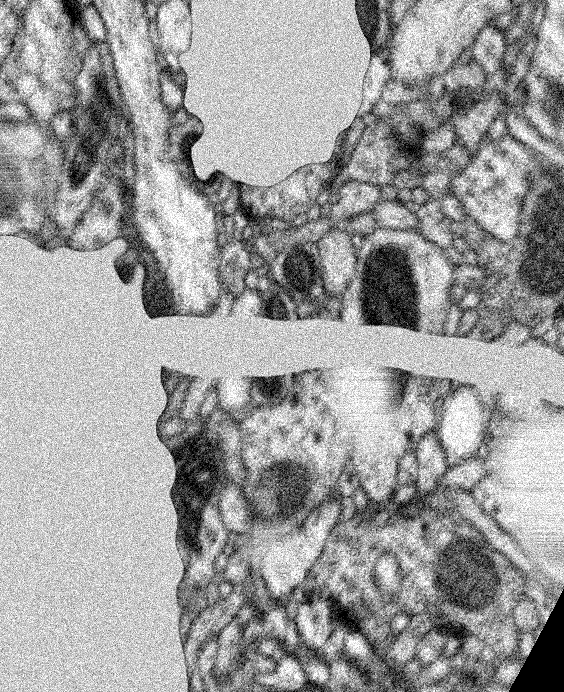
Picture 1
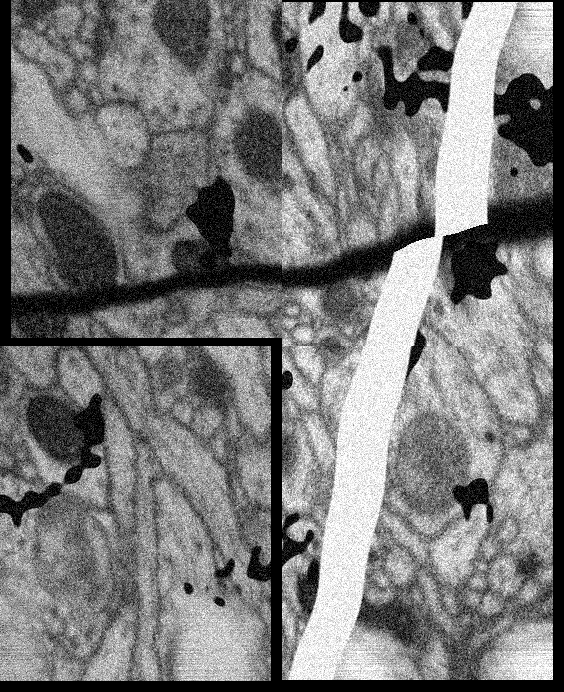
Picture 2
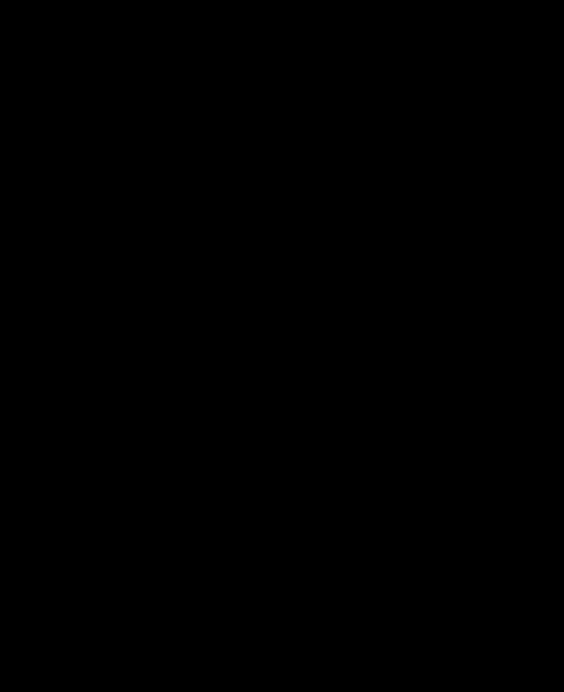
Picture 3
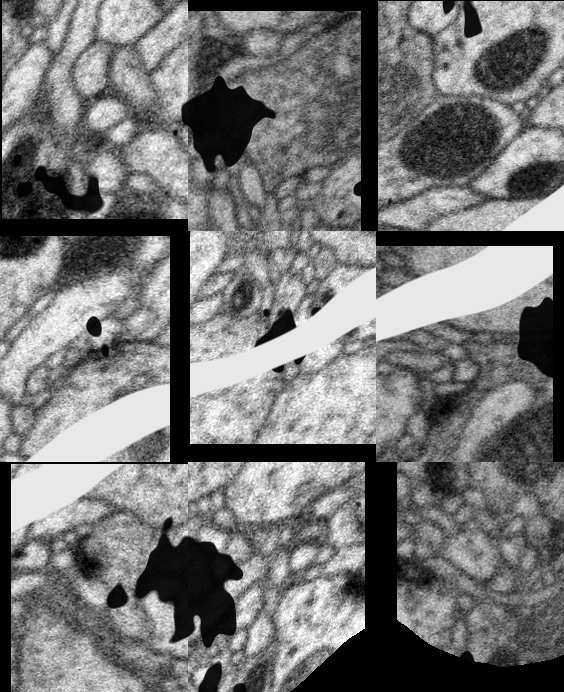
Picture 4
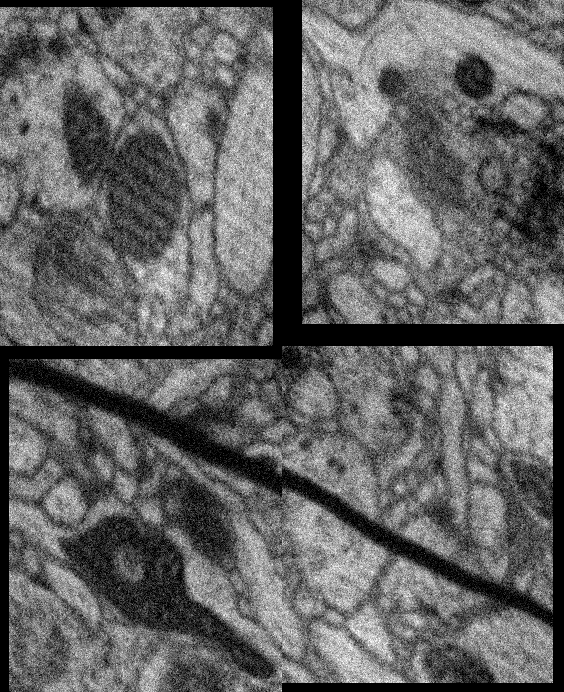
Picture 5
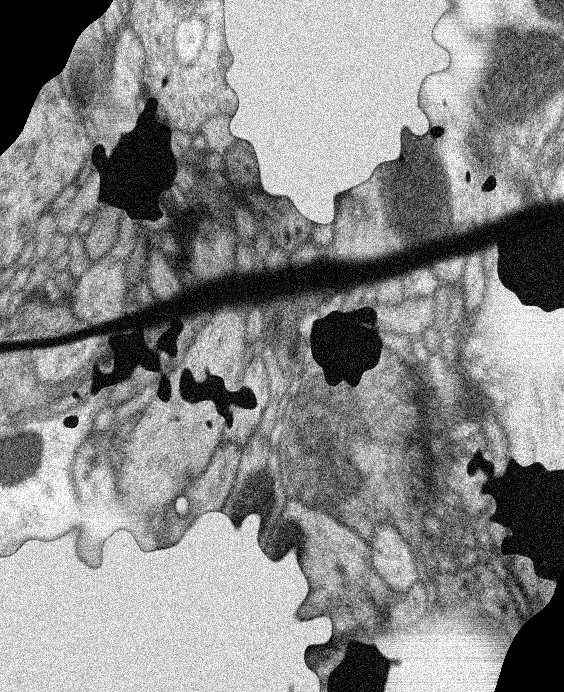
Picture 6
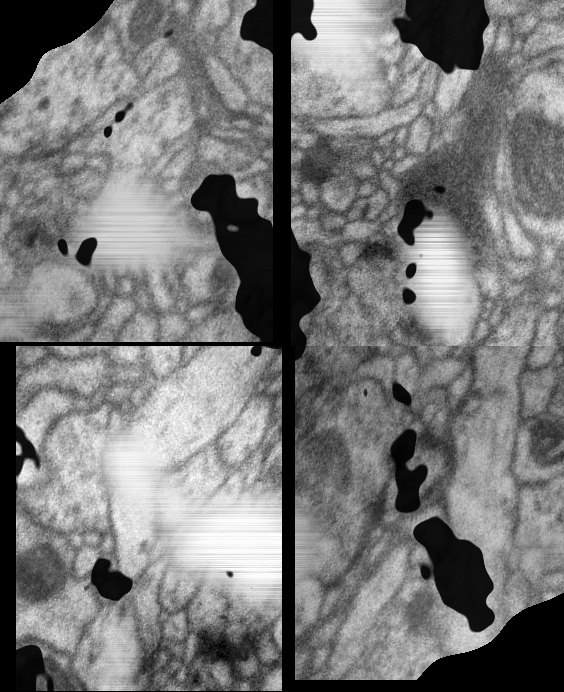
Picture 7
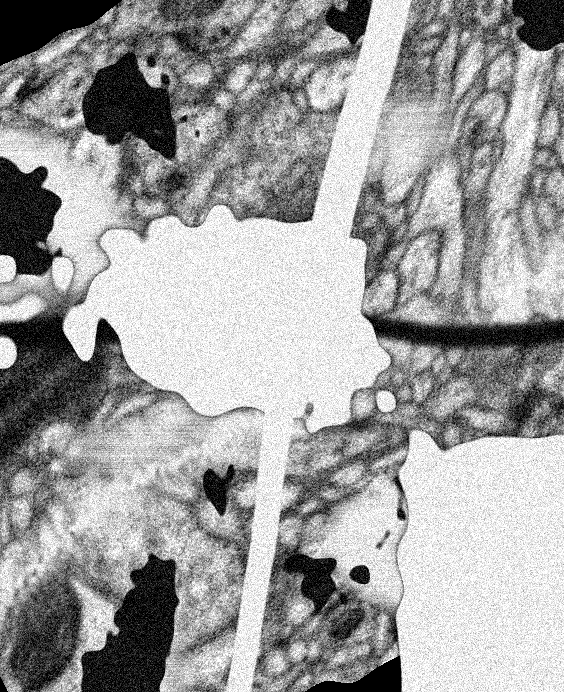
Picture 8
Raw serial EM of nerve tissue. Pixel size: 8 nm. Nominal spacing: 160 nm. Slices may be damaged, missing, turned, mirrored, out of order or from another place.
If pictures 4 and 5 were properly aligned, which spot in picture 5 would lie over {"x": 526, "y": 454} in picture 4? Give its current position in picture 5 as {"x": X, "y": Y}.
{"x": 430, "y": 163}

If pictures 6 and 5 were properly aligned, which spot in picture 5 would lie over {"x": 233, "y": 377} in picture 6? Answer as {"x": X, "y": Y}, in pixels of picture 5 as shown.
{"x": 225, "y": 293}

